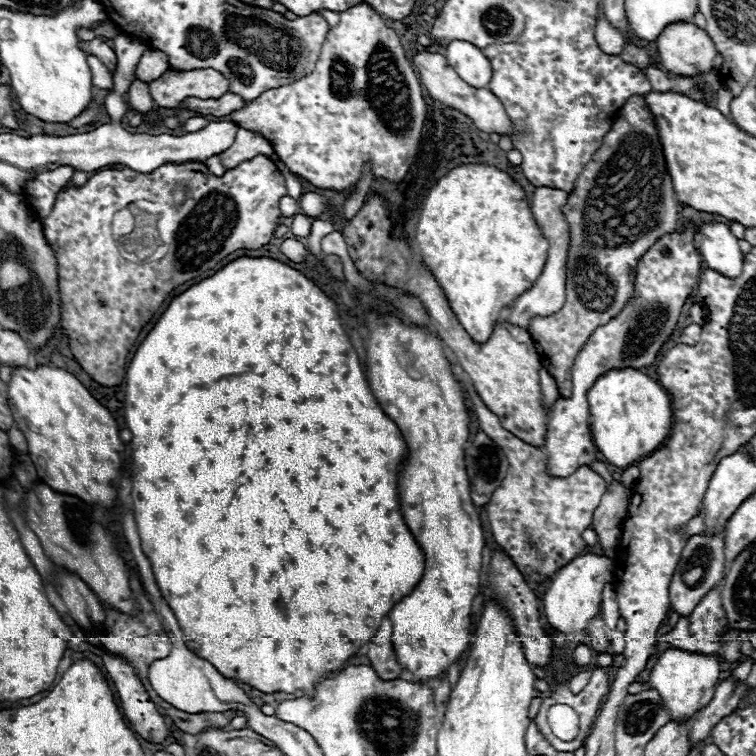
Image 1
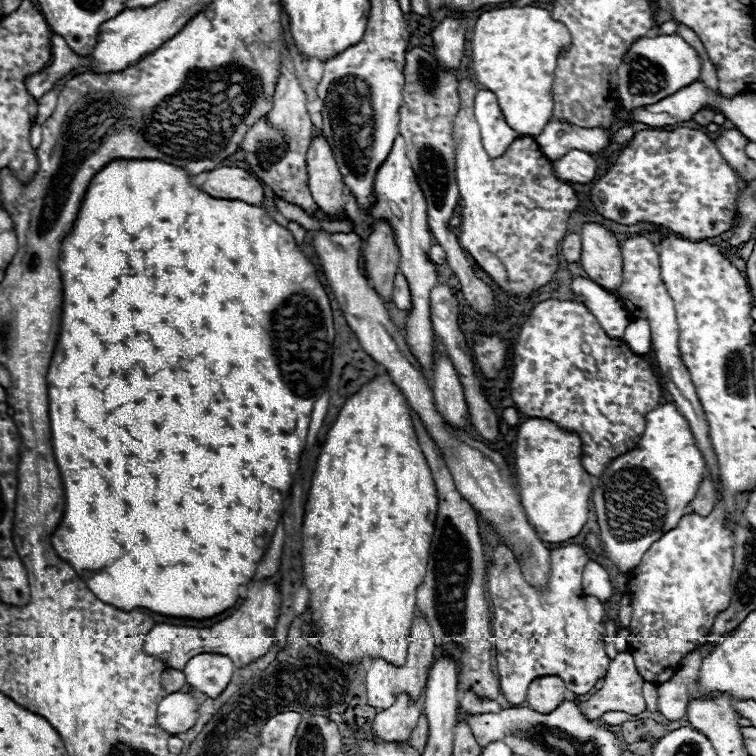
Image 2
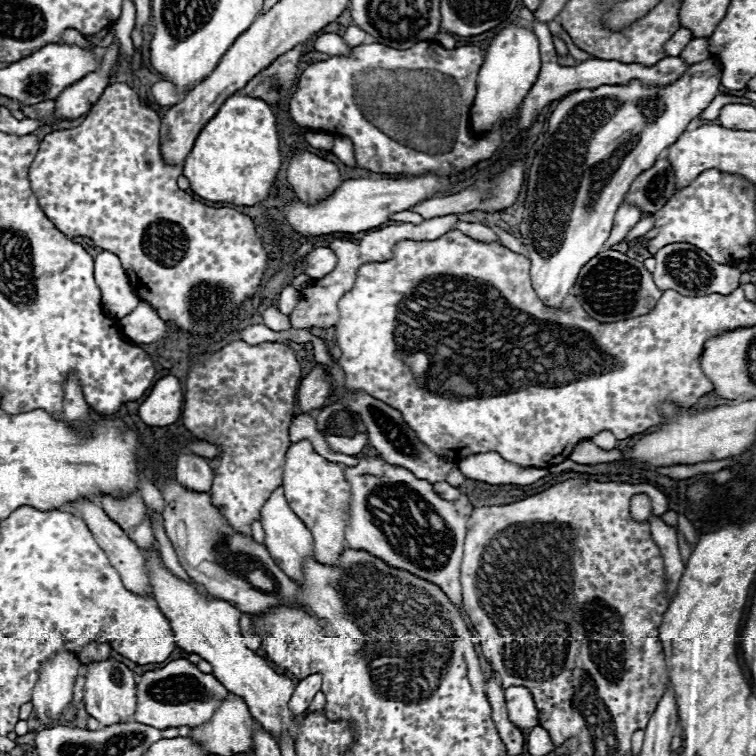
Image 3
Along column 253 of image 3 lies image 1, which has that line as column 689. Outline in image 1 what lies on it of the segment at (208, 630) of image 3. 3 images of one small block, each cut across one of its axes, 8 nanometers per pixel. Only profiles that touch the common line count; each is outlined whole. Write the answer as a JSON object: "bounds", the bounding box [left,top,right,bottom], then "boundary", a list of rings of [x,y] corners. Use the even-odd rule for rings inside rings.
{"bounds":[652,648,720,720],"boundary":[[[668,648],[652,668],[652,688],[656,688],[664,700],[664,704],[672,712],[672,720],[680,720],[684,716],[692,716],[700,708],[704,708],[718,684],[720,676],[720,658],[716,654],[702,654],[702,652],[688,652],[680,648]]]}

